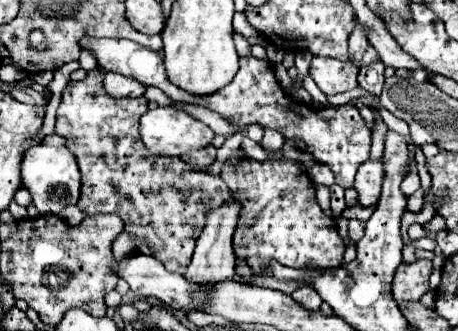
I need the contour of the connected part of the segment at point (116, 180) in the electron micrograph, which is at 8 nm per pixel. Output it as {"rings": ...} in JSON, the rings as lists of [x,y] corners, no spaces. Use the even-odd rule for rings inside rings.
{"rings":[[[99,68],[87,72],[85,80],[81,82],[69,82],[67,88],[63,90],[61,94],[61,104],[59,104],[59,110],[57,110],[57,124],[55,124],[55,134],[63,136],[67,140],[67,148],[75,154],[77,158],[77,164],[79,164],[79,172],[81,172],[81,198],[77,202],[77,206],[81,208],[81,212],[85,216],[93,216],[93,214],[117,214],[123,224],[125,224],[125,232],[131,234],[135,238],[135,248],[137,252],[141,254],[147,254],[147,256],[153,256],[157,260],[163,262],[163,266],[171,272],[179,272],[183,274],[191,262],[191,256],[193,256],[193,246],[195,246],[195,240],[199,238],[203,226],[205,226],[205,216],[209,214],[207,210],[211,208],[217,208],[217,206],[223,206],[225,202],[229,202],[231,198],[231,190],[229,186],[221,180],[221,176],[211,176],[209,170],[195,170],[191,168],[189,164],[185,164],[183,160],[179,158],[161,158],[161,156],[151,156],[151,152],[143,146],[141,138],[139,138],[139,118],[147,112],[147,98],[113,98],[109,94],[105,94],[103,90],[103,72]]]}

